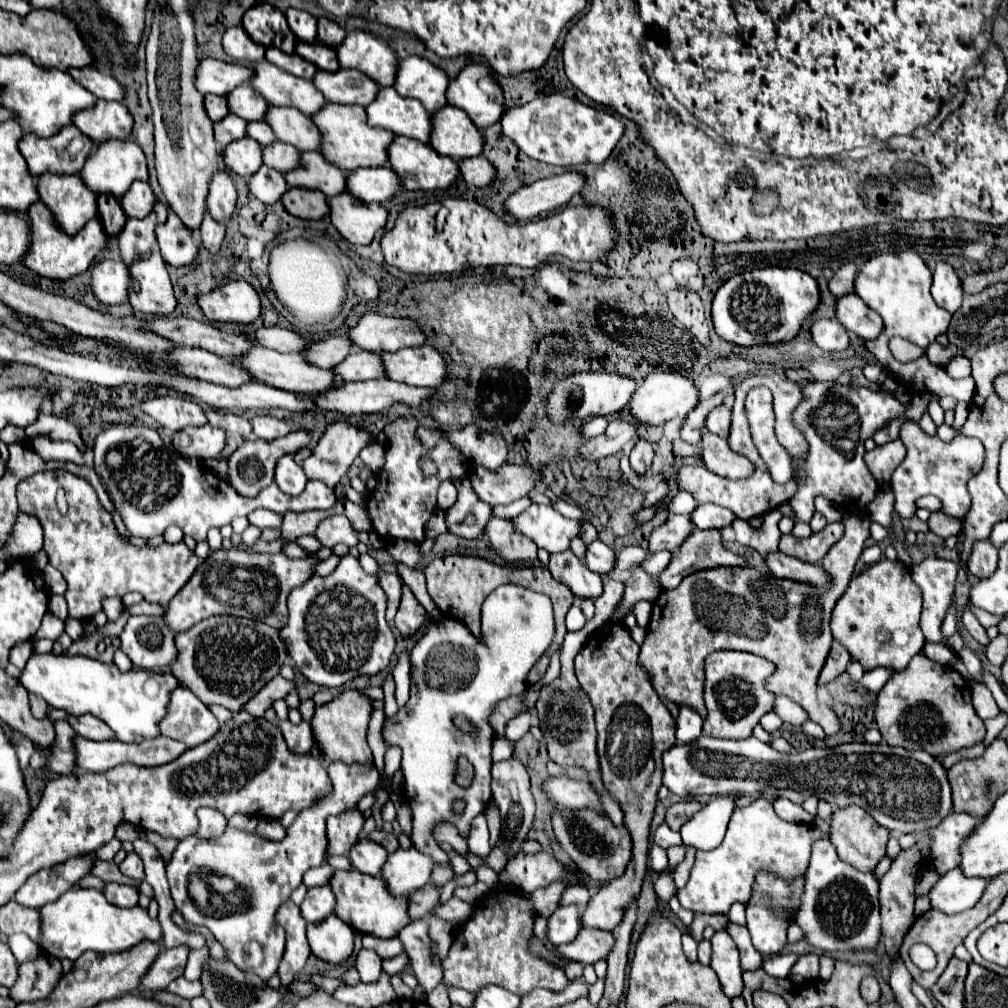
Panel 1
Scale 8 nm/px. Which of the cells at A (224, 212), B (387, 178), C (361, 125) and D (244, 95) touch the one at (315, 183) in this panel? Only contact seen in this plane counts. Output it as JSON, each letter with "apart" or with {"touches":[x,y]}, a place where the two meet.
{"A":"apart","B":{"touches":[345,182]},"C":{"touches":[332,163]},"D":"apart"}

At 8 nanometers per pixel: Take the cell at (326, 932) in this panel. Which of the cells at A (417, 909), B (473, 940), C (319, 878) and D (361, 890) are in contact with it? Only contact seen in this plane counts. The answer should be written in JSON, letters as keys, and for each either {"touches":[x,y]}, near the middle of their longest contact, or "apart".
{"A":"apart","B":"apart","C":"apart","D":{"touches":[344,921]}}

